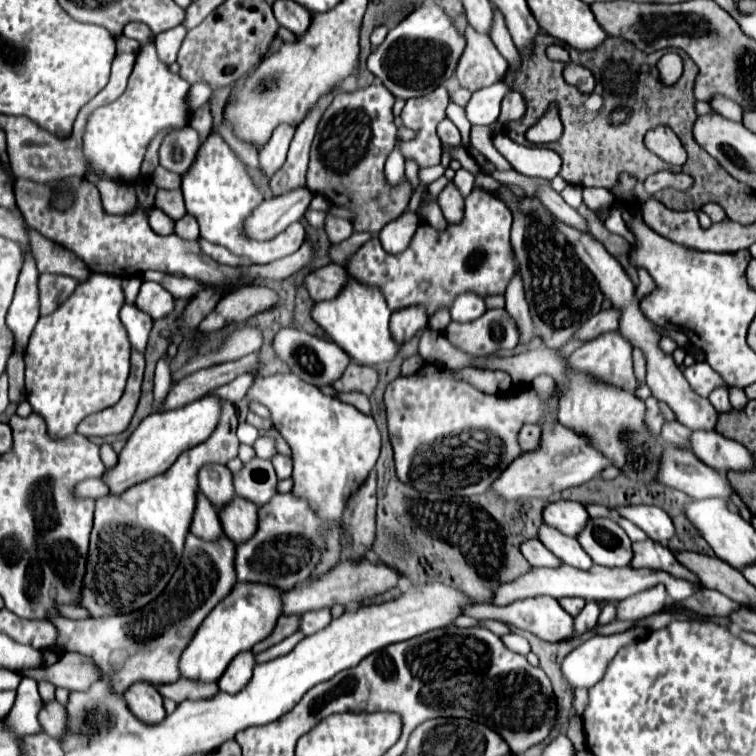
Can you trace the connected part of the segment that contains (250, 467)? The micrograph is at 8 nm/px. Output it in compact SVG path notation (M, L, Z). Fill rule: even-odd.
M253 458L233 476L237 496L251 500L257 506L267 504L277 494L277 476L269 460Z

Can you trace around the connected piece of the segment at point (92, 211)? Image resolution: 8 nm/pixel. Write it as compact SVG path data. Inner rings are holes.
M71 176L67 180L59 180L53 184L33 184L33 180L15 178L15 198L25 222L31 228L75 252L91 272L103 272L103 274L115 274L127 278L127 276L139 276L147 270L159 270L167 274L181 274L187 278L195 278L211 286L231 284L239 276L237 268L221 266L209 256L205 256L199 250L197 240L187 242L181 240L177 234L169 234L169 236L155 234L147 222L147 216L141 210L127 216L107 214L101 208L99 190L85 178ZM63 192L73 196L73 204L65 210L53 208L51 206L53 196Z

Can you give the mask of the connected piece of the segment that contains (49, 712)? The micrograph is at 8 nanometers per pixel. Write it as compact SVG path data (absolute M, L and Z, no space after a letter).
M59 702L45 704L39 712L39 722L41 722L45 734L49 734L51 738L57 738L57 740L61 740L61 736L67 734L67 728L69 728L67 710Z

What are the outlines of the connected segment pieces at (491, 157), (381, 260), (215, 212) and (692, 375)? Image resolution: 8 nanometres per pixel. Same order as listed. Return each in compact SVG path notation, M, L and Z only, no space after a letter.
M473 126L471 128L471 146L477 152L481 152L497 170L511 170L511 164L493 146L493 130L491 130L491 126Z
M473 190L465 198L465 218L461 224L447 226L445 232L437 232L429 224L419 224L411 246L401 254L385 252L379 238L373 236L349 256L347 272L361 284L379 288L391 310L423 304L433 314L439 306L449 308L459 292L473 290L481 296L505 294L511 276L517 272L509 230L509 208L491 192Z
M209 134L197 152L195 164L183 174L183 196L191 216L197 218L201 238L227 248L235 256L247 256L255 264L267 264L271 260L297 252L305 240L305 228L301 222L287 226L281 234L267 242L251 240L243 228L243 222L263 202L263 192L255 186L247 172L247 164L227 146L219 134Z
M695 362L693 366L687 366L683 370L687 382L691 384L691 388L699 394L699 396L709 396L709 392L715 388L715 386L721 386L723 380L721 376L711 370L711 366L707 362Z

